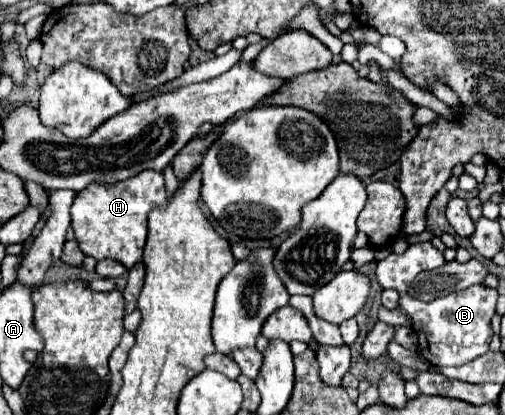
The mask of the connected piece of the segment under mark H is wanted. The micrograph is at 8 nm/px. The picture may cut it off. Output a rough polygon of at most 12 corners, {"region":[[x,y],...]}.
{"region":[[144,170],[88,186],[72,204],[80,250],[132,268],[148,212],[168,202],[164,178]]}

